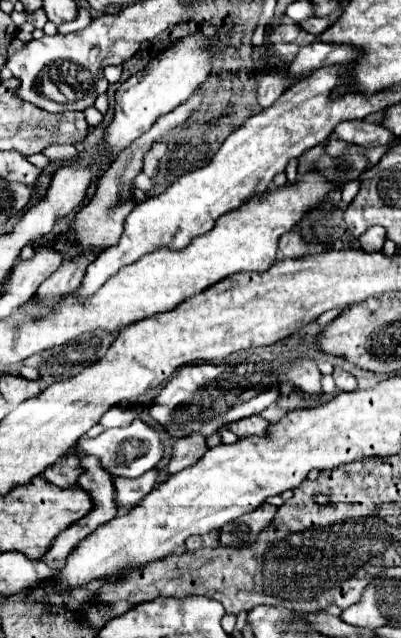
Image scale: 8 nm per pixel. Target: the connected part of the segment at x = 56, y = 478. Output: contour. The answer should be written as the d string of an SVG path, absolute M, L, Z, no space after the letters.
M68 457L68 459L58 461L56 465L50 465L42 475L50 483L58 485L60 489L70 489L70 487L76 485L76 481L82 473L84 473L84 469L80 467L80 463L74 457Z

